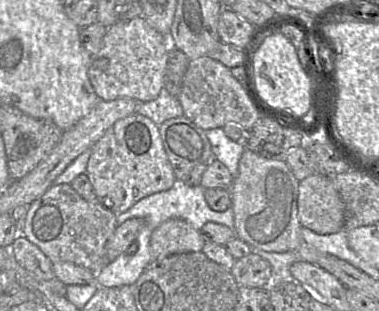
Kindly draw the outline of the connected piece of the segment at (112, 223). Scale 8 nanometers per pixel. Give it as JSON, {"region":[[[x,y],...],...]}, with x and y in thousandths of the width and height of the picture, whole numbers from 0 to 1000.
{"region":[[[185,592],[137,595],[87,646],[55,756],[95,788],[135,842],[185,842],[245,878],[282,852],[280,781],[309,733],[306,691],[256,646],[227,646]]]}

